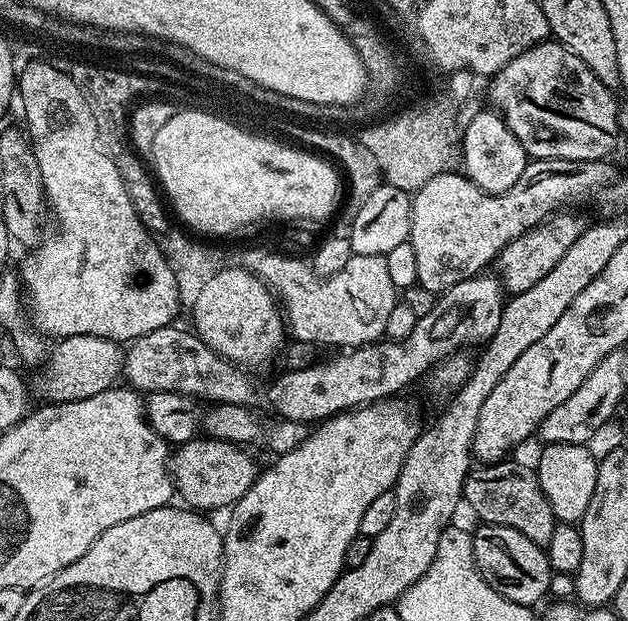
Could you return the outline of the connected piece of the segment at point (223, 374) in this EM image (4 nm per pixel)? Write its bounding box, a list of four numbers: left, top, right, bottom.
[123,272,505,424]

